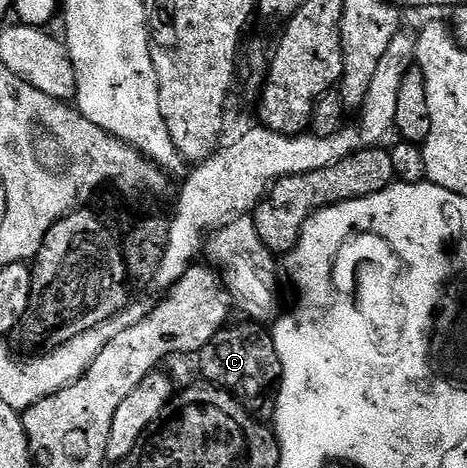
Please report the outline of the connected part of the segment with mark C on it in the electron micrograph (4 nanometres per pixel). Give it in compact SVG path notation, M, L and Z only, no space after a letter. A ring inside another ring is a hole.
M229 323L198 354L203 380L231 393L257 422L271 422L276 415L276 395L284 373L271 332L260 323Z

